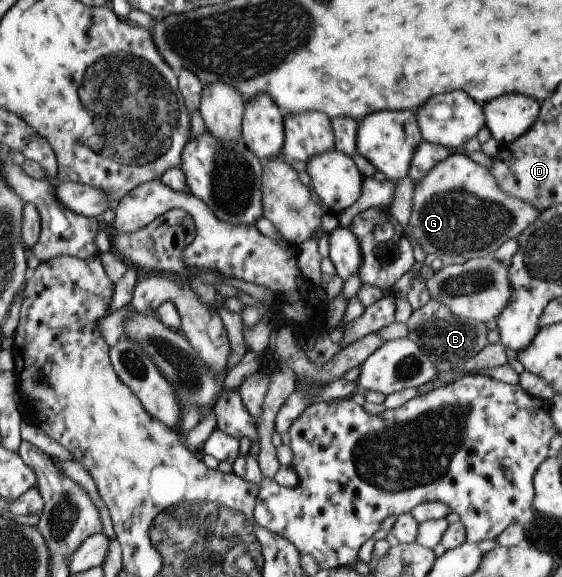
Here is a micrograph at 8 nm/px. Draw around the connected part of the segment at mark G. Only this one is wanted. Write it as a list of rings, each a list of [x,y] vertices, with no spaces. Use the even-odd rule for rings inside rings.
[[[452,151],[446,160],[442,160],[431,168],[426,176],[416,181],[412,212],[410,212],[410,236],[418,242],[426,254],[437,254],[439,257],[464,256],[474,257],[494,256],[497,248],[508,240],[516,239],[526,226],[536,223],[539,213],[532,204],[525,200],[508,196],[486,167],[476,164],[464,151]]]

